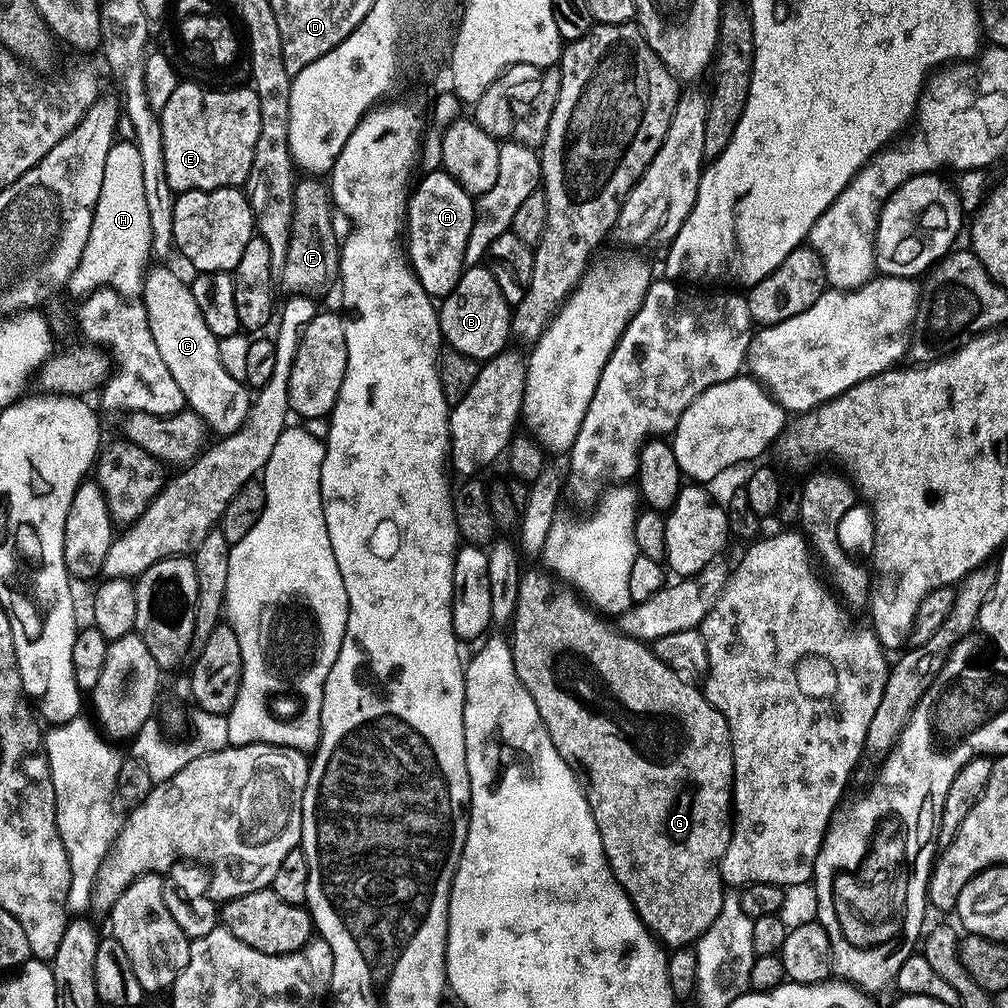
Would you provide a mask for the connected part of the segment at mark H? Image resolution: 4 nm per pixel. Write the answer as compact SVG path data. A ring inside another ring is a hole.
M136 158L125 168L109 166L102 178L102 190L98 194L86 250L82 250L82 258L68 279L67 291L80 298L98 288L110 287L122 296L139 297L144 291L144 277L149 271L151 256L150 210L146 210L142 162Z

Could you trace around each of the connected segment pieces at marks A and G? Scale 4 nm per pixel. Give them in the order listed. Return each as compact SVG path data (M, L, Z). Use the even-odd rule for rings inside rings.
M432 170L420 180L420 185L411 189L408 197L408 211L406 213L406 255L408 263L412 265L412 272L422 282L422 290L433 298L443 298L451 294L458 282L461 272L466 265L466 242L470 242L470 230L474 226L476 205L473 197L469 196L462 186L458 186L456 179L443 170Z
M544 570L541 572L525 571L521 575L516 613L513 614L510 621L510 627L512 627L510 643L514 658L514 670L518 674L522 686L526 686L530 698L534 698L534 706L538 706L538 714L542 714L542 722L550 734L550 742L554 742L554 750L558 750L558 754L562 754L562 758L580 777L588 798L588 805L592 811L592 817L598 826L598 834L602 838L602 850L606 854L610 870L614 874L614 878L618 878L618 882L626 890L634 910L640 916L640 921L648 927L648 931L661 945L667 946L669 949L675 950L695 945L700 936L706 934L711 923L718 917L726 891L724 879L720 876L720 863L726 854L726 846L730 846L734 819L732 809L732 739L730 738L730 730L726 726L726 718L722 718L720 711L714 705L709 704L703 691L693 681L683 680L677 672L670 670L670 666L666 666L666 662L657 658L655 651L645 641L635 640L632 636L628 636L627 633L620 631L615 623L607 624L606 621L599 620L599 618L604 618L598 615L597 609L585 603L575 591L556 592L552 596L551 579L553 580L553 577ZM572 670L606 670L608 672L610 688L616 692L622 692L616 696L622 696L624 700L628 700L628 706L632 706L632 710L634 710L634 720L630 724L630 732L632 732L630 736L574 736L576 726L570 726L568 716L566 716L570 710L570 702L568 702L570 690L568 688L570 688L570 680L572 680Z

